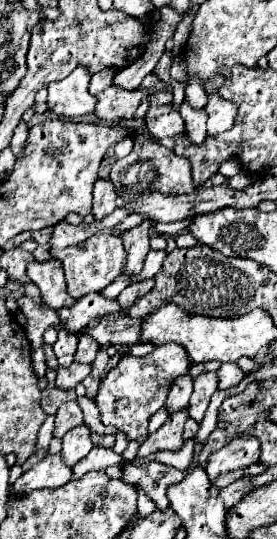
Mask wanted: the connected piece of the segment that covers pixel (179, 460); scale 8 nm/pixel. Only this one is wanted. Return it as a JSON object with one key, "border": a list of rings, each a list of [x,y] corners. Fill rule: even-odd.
{"border":[[[188,440],[188,442],[184,444],[184,448],[180,448],[178,452],[160,450],[160,452],[156,452],[156,454],[152,454],[150,458],[144,458],[144,460],[132,460],[130,464],[142,466],[142,464],[146,464],[148,460],[158,460],[158,462],[170,464],[170,466],[174,466],[174,468],[178,468],[178,470],[184,472],[184,470],[188,468],[188,464],[192,462],[192,458],[194,458],[194,440]]]}

